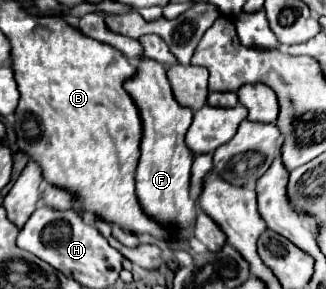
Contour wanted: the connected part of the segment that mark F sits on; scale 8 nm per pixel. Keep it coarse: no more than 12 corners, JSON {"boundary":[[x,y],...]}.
{"boundary":[[142,57],[126,91],[142,117],[136,197],[190,251],[194,153],[166,65]]}

